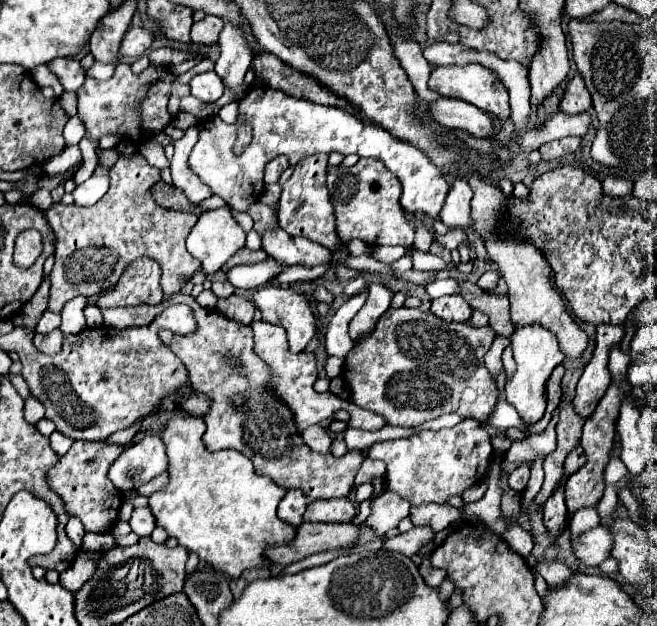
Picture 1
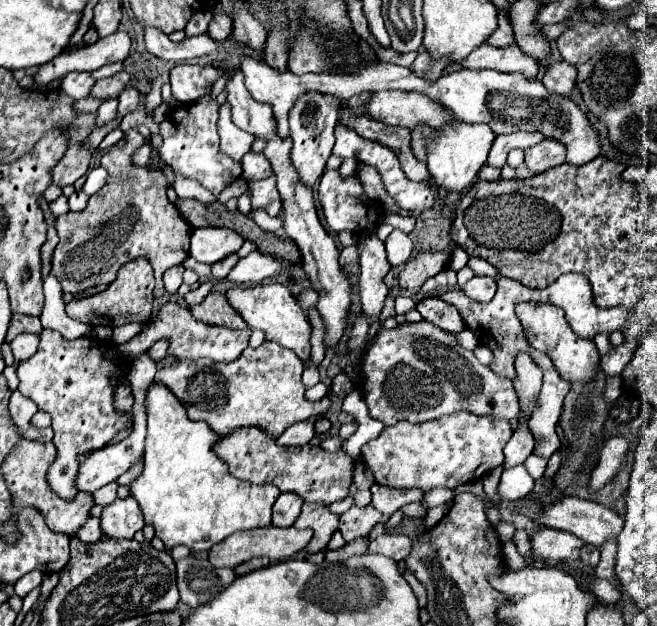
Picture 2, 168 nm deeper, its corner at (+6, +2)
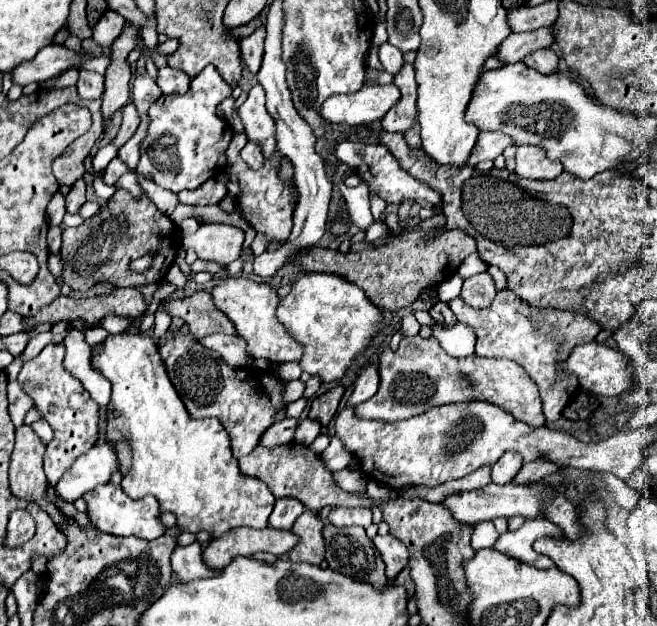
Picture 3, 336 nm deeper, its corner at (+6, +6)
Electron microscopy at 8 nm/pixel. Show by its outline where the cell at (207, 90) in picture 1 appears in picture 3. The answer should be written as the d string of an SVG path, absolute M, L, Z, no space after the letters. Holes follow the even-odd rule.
M164 66L158 70L158 78L156 84L160 86L162 94L182 94L188 90L190 78L184 72L178 72L170 66Z

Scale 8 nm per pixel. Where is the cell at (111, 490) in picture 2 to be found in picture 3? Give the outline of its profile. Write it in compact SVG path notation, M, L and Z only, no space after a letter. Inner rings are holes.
M50 344L36 358L28 360L18 374L22 390L34 400L34 408L42 412L42 418L54 430L54 438L46 446L44 456L44 472L52 486L56 486L60 476L70 468L70 462L86 454L98 438L98 404L90 398L82 384L62 368L62 358L64 344Z

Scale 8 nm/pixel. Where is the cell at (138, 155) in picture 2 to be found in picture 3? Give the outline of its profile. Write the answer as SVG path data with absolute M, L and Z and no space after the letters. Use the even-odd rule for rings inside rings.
M115 157L105 170L104 182L109 186L113 186L114 183L117 182L118 178L128 171L130 171L128 166L118 157Z

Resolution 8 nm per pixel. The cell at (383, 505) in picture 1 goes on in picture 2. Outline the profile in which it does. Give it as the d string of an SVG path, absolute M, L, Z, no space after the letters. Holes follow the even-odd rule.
M372 504L368 506L352 506L340 516L340 532L346 542L356 538L364 538L372 532L372 528L384 520L384 514L378 512Z

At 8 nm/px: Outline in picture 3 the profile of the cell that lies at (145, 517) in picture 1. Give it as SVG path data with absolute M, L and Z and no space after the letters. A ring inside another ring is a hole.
M112 482L102 484L90 492L86 492L82 496L86 500L86 516L90 520L90 524L104 532L104 534L112 534L112 536L138 536L144 540L154 540L158 536L164 534L164 526L160 522L160 506L156 504L154 496L144 496L140 500L132 500L128 498L120 486L114 486Z

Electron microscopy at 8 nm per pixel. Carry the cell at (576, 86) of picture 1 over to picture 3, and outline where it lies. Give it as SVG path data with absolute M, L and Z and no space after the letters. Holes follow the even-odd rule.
M552 48L536 50L536 52L528 54L522 62L524 62L526 66L542 72L542 74L550 74L550 72L556 72L556 70L558 70L558 56L554 54Z

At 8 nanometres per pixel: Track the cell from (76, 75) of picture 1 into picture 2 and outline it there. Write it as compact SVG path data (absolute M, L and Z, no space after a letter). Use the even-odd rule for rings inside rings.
M68 72L68 76L62 78L62 90L72 98L86 98L92 84L94 78L88 72Z

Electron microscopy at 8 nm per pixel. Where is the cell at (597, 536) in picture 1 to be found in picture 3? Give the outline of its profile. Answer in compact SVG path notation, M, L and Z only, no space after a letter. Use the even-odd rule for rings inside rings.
M546 518L526 520L518 530L506 530L498 536L494 548L506 556L512 556L524 564L530 564L534 568L554 568L554 562L548 556L536 554L532 544L540 536L560 536L560 528L548 522Z

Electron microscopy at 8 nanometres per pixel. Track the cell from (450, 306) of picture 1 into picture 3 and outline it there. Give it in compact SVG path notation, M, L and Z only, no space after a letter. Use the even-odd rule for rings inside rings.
M436 302L432 308L430 308L430 316L436 320L436 324L440 326L454 326L458 320L456 316L452 314L452 310L444 304L444 302Z

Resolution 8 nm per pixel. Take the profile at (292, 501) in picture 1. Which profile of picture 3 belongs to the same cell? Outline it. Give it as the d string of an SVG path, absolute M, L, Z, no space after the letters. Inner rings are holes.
M294 498L277 499L269 517L269 525L276 530L292 530L292 524L305 510L304 505Z

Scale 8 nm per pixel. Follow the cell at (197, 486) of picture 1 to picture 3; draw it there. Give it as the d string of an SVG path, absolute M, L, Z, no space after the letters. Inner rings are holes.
M110 334L100 350L92 350L92 366L108 378L112 386L112 396L106 406L108 412L108 430L106 440L116 446L126 440L132 450L132 466L122 478L122 490L130 498L144 498L152 494L160 500L162 512L174 512L178 516L178 526L184 532L208 530L216 536L222 536L230 528L250 526L266 528L268 516L272 514L276 498L262 480L248 478L240 472L238 460L232 456L228 434L216 418L194 420L186 412L180 396L176 394L164 362L158 354L158 342L146 334Z

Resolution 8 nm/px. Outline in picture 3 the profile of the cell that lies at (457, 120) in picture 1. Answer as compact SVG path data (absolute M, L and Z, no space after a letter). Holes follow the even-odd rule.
M364 84L358 92L330 96L322 108L320 116L326 122L362 126L374 124L384 118L384 114L400 100L400 90L394 84Z

